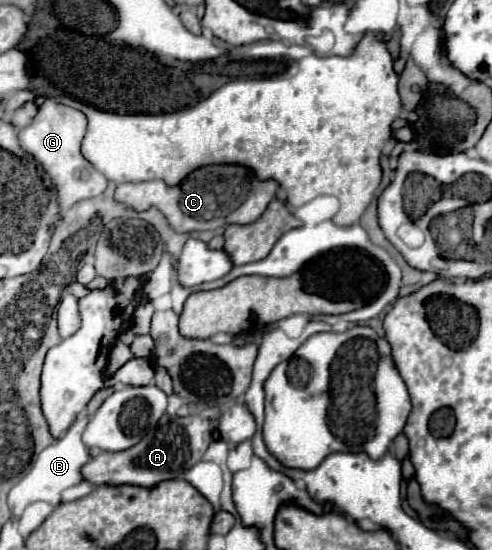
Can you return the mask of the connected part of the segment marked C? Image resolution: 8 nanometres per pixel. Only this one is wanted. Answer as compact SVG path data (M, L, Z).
M224 164L224 166L204 166L192 172L180 186L172 188L162 180L140 182L140 184L120 184L116 188L116 200L132 206L134 210L146 210L156 206L168 220L170 228L180 234L216 230L228 224L252 224L256 222L268 204L274 200L278 184L274 180L258 180L252 170L244 166Z

